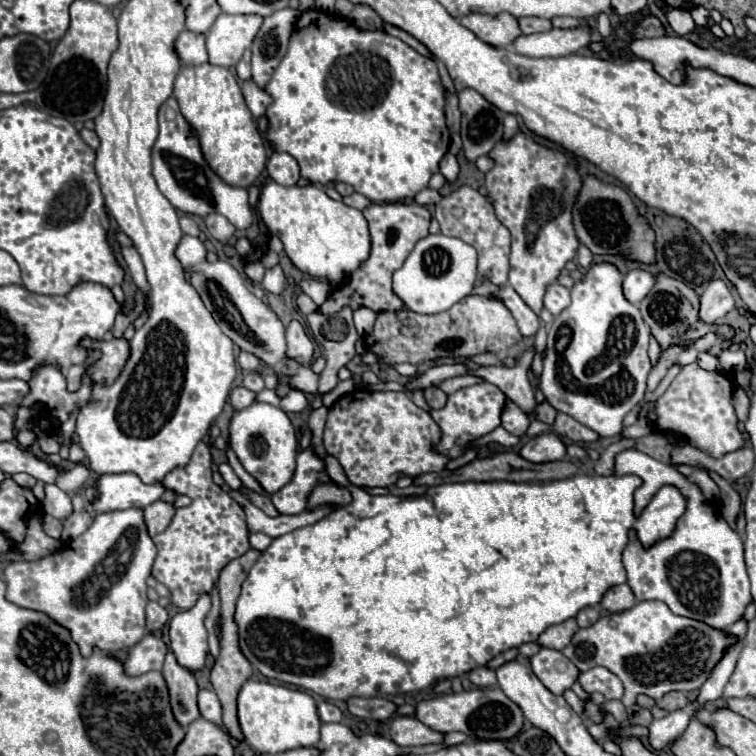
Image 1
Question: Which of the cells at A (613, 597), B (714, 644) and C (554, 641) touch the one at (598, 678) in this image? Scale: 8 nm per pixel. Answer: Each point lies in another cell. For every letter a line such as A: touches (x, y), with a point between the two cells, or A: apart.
A: apart
B: touches (612, 672)
C: apart

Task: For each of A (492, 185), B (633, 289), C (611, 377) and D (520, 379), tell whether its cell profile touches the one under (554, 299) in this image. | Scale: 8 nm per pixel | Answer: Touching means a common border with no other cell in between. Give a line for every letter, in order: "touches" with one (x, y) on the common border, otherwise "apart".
A: touches (546, 291)
B: apart
C: touches (567, 306)
D: apart

